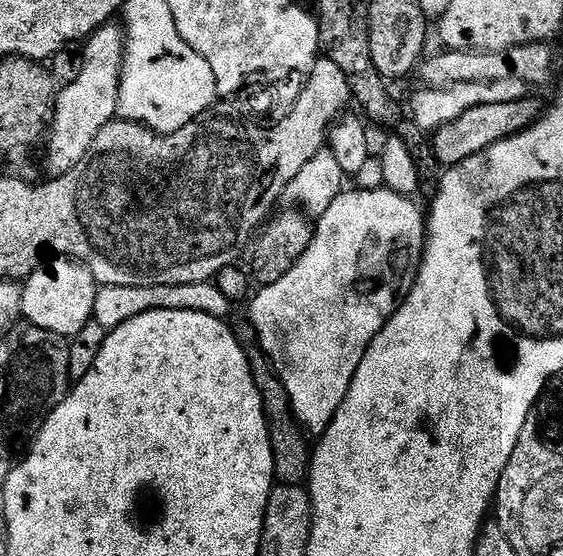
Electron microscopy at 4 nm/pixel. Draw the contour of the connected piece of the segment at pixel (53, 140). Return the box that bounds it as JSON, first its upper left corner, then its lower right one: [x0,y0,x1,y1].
[45,26,125,169]

